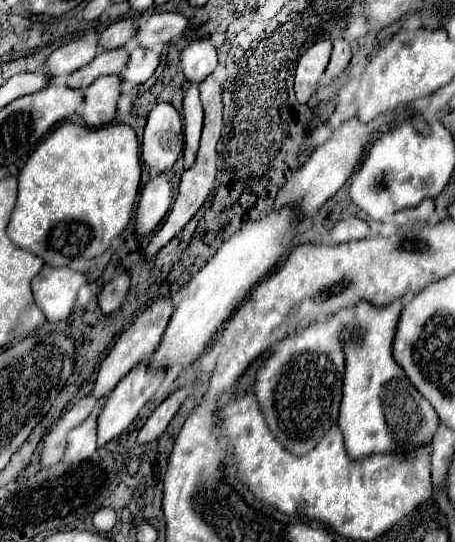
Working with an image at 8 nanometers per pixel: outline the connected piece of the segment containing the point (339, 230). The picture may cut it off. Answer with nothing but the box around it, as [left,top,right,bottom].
[329,218,369,244]

